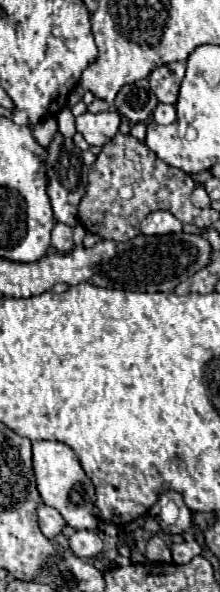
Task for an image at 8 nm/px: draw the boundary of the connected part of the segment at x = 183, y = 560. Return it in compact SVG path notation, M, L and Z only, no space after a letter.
M188 538L188 540L184 540L184 542L172 544L170 552L172 552L172 560L174 560L176 564L188 564L194 556L200 554L200 544L198 544L196 540Z

